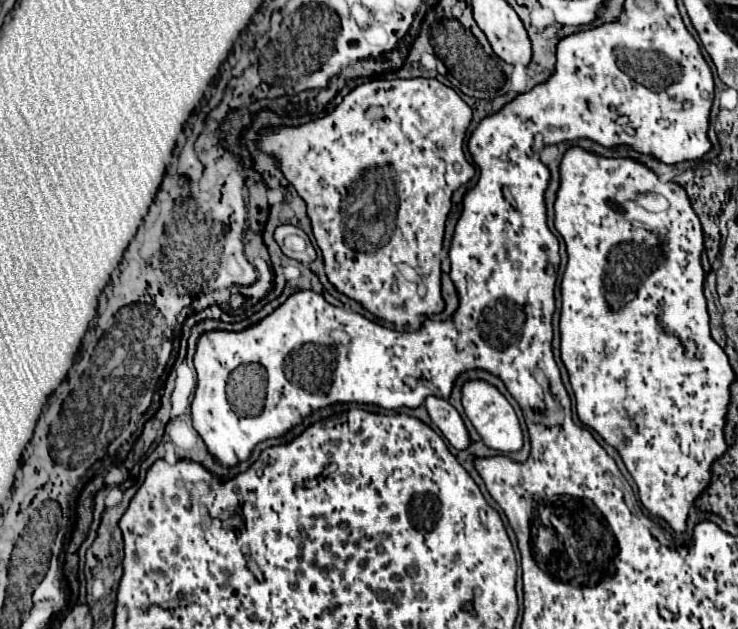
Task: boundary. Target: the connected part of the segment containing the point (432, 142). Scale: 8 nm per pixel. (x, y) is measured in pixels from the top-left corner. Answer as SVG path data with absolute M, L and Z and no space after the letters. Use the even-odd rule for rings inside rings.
M396 78L396 80L372 80L366 84L356 86L352 92L348 92L342 102L326 116L316 118L308 124L302 126L266 126L258 132L258 150L268 154L270 158L276 160L278 168L282 170L282 174L286 176L286 180L294 186L294 190L298 192L298 196L306 202L306 212L312 224L312 234L316 238L316 244L322 252L322 260L324 260L324 272L330 280L330 284L340 292L346 294L348 298L356 300L362 304L362 308L366 308L368 312L372 312L376 318L382 318L386 322L392 322L394 326L406 326L410 322L410 316L432 316L432 314L440 314L444 310L444 298L442 298L442 288L440 288L440 260L442 260L442 240L444 240L444 222L446 216L450 212L450 198L452 192L464 184L460 178L460 168L468 168L468 180L474 176L474 166L466 160L462 144L466 138L466 128L472 120L472 110L468 108L468 104L448 86L444 86L442 82L434 80L434 78ZM374 106L374 108L382 108L384 116L382 118L368 118L366 110ZM398 262L406 262L412 268L420 270L424 274L426 280L426 298L420 298L416 292L416 284L408 282L398 270L396 264Z

